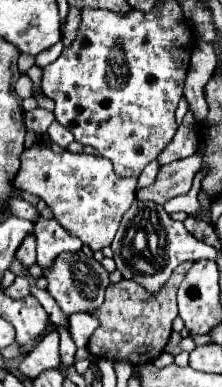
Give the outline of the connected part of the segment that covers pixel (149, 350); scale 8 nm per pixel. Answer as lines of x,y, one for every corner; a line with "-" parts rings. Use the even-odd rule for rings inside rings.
192,262
180,264
174,270
174,276
166,282
166,288
158,296
150,296
146,288
142,288
134,280
120,280
118,284
110,284
106,290
106,302
90,312
94,318
100,320
100,326
88,340
88,352
96,358
108,358
114,362
130,362
130,364
148,364
154,362
166,348
170,334
172,334
172,320
178,316
176,306
176,290
184,280
186,272
192,268

